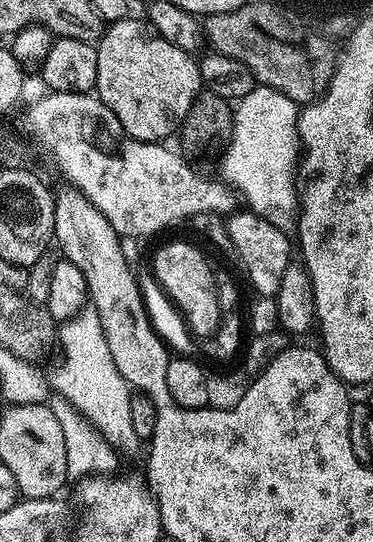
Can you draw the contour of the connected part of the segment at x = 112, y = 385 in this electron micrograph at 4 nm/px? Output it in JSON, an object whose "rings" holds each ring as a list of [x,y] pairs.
{"rings":[[[82,312],[70,318],[59,330],[59,350],[65,353],[65,363],[51,374],[51,386],[56,393],[67,397],[80,413],[93,423],[104,434],[107,441],[118,452],[133,450],[139,445],[134,425],[131,424],[131,400],[133,394],[129,383],[119,376],[115,368],[115,360],[111,360],[111,348],[107,348],[107,340],[103,336],[103,328],[99,324],[99,316],[95,312]]]}

